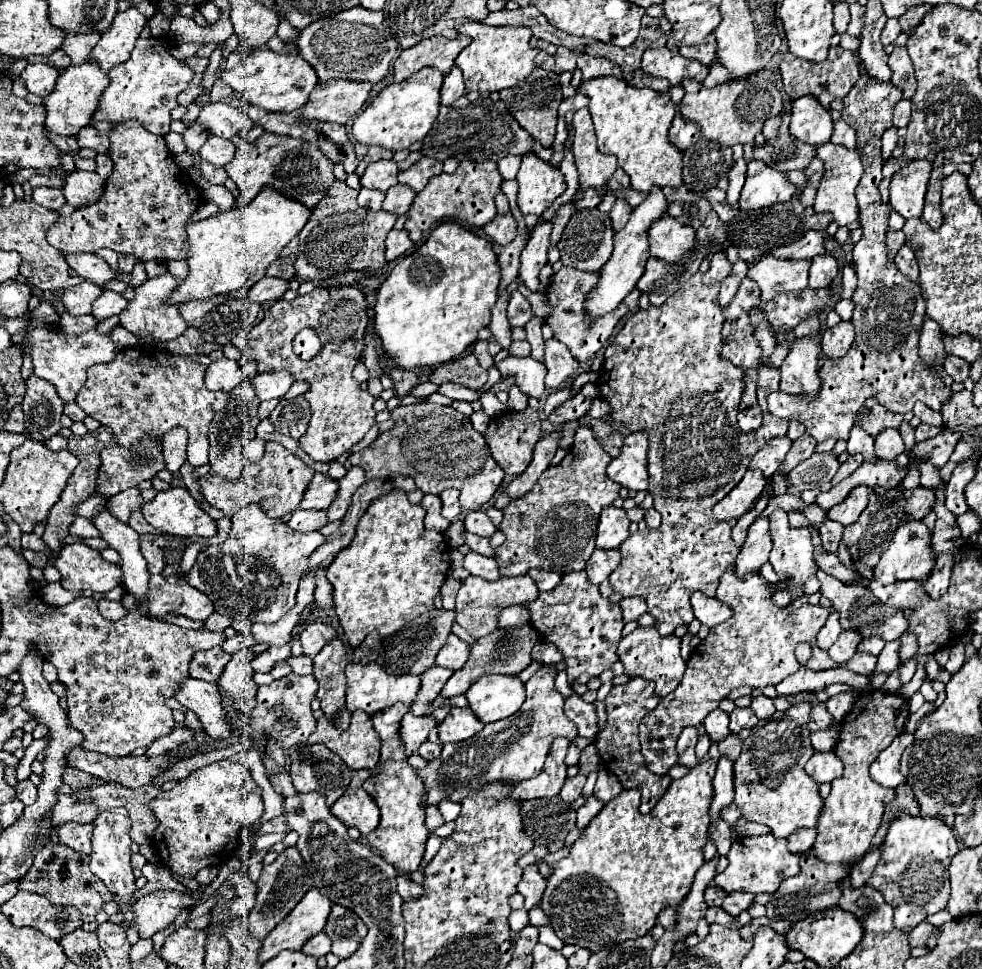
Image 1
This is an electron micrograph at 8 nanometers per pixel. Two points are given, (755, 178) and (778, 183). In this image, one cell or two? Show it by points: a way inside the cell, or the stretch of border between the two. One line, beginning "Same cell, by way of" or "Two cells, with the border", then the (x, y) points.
Same cell, by way of (766, 180)

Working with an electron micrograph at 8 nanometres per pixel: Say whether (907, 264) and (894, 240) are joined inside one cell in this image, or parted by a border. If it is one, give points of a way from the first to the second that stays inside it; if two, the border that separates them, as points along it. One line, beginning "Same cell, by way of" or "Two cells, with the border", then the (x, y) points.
Two cells, with the border (893, 260), (896, 257), (898, 250), (900, 250), (900, 248), (905, 243)

